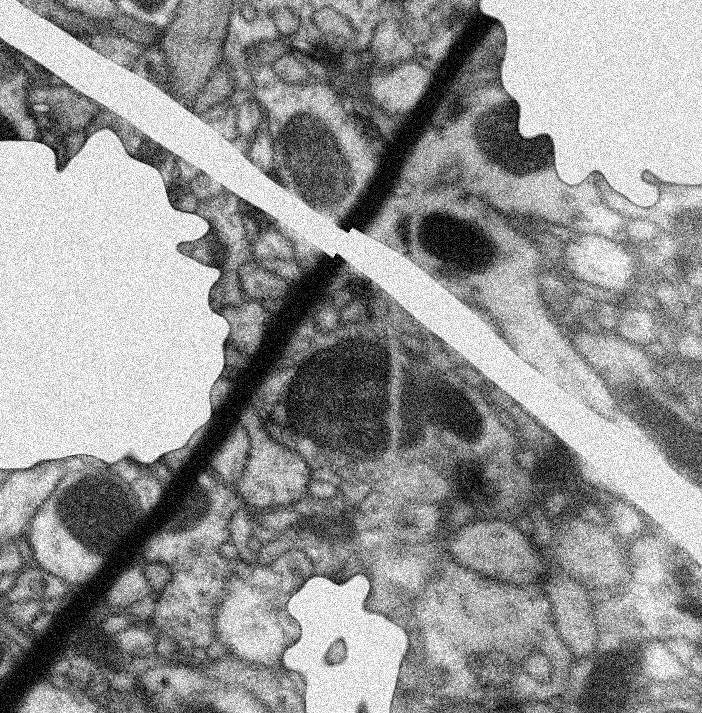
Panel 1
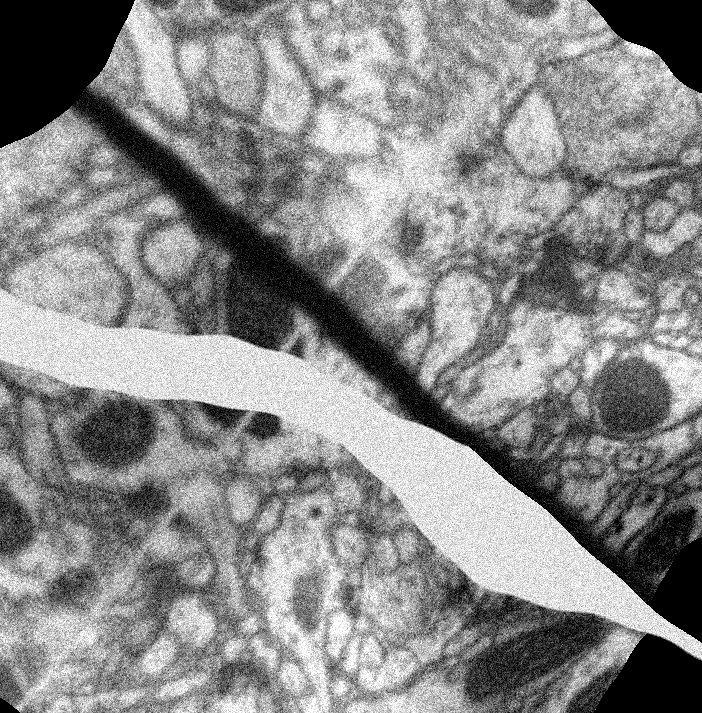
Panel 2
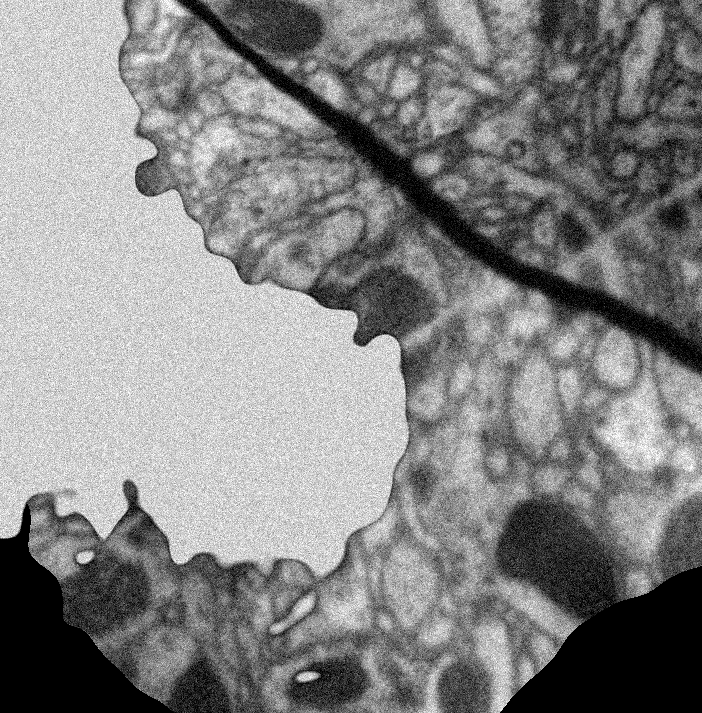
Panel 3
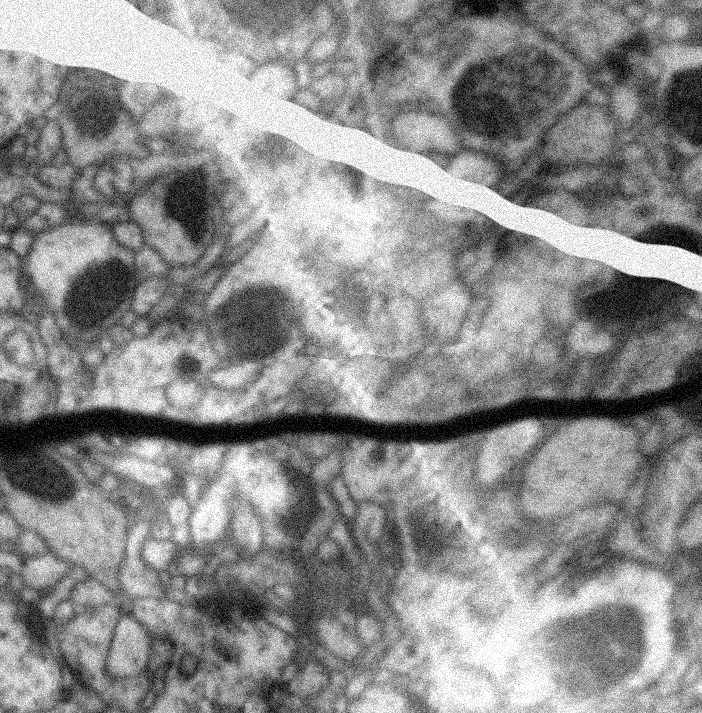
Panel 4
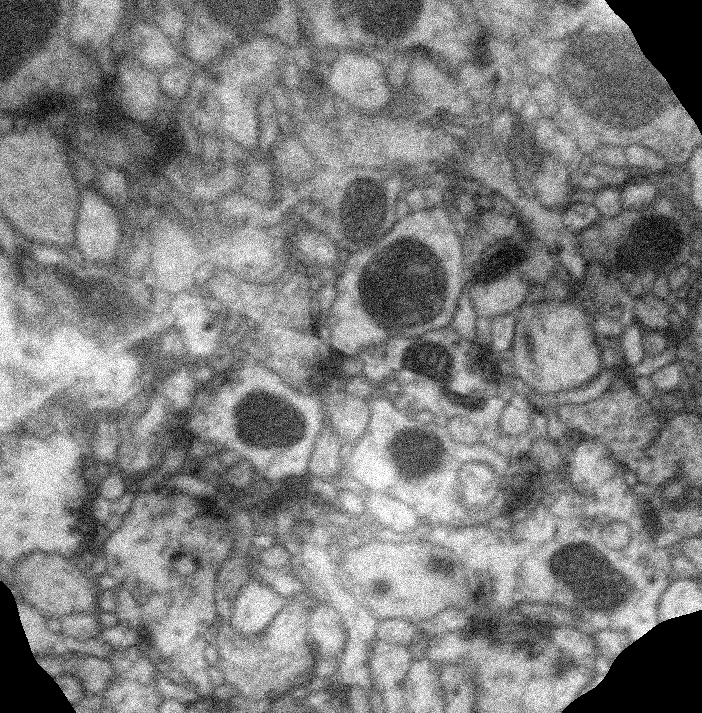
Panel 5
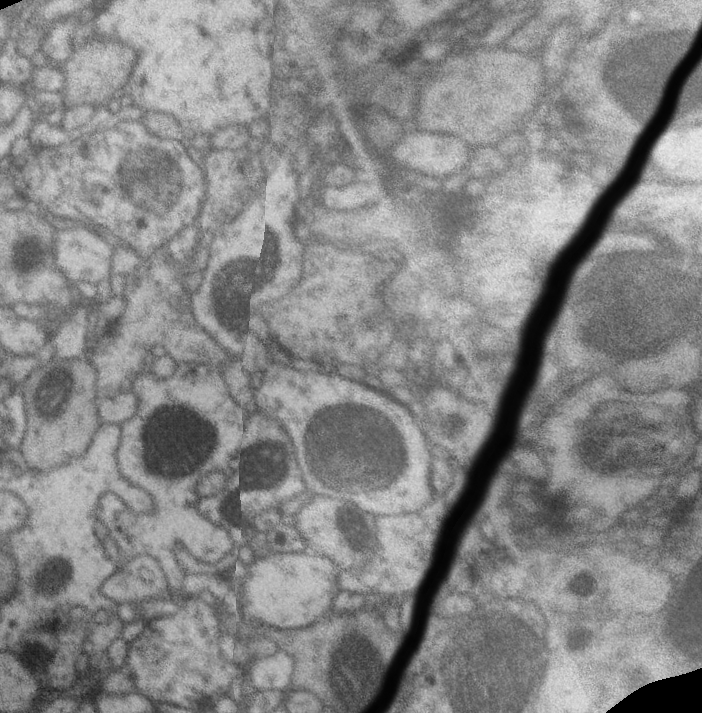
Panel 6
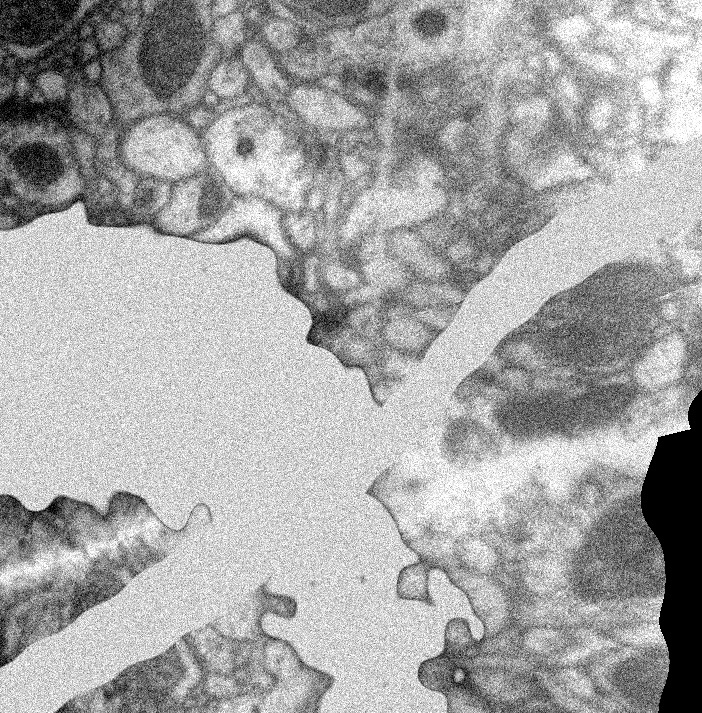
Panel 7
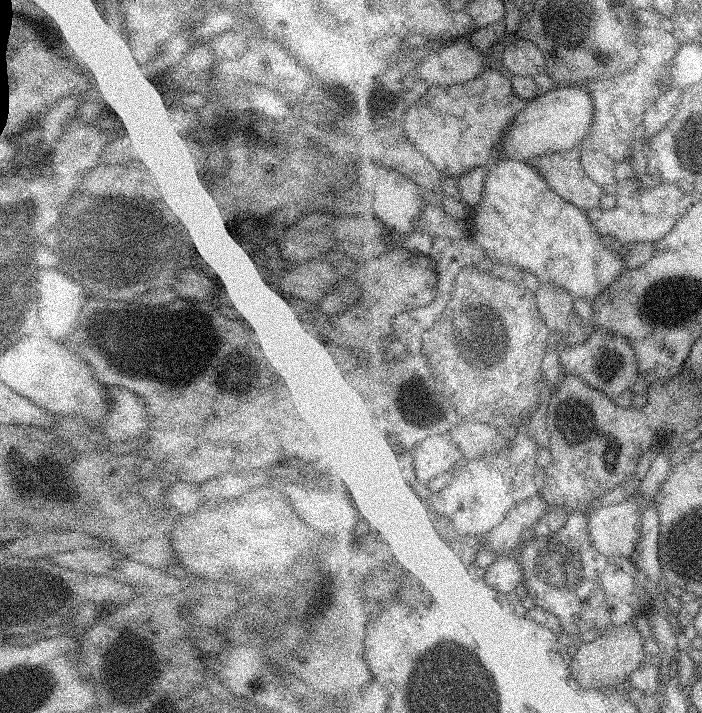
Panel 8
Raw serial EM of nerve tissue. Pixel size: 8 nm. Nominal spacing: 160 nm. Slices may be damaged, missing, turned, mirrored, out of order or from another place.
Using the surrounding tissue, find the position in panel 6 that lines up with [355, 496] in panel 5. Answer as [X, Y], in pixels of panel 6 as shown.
[156, 366]

